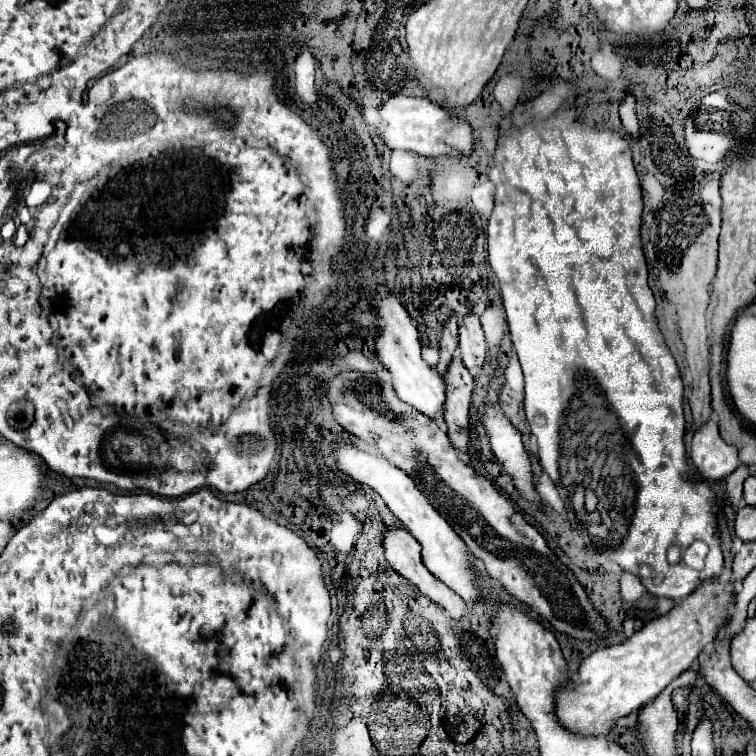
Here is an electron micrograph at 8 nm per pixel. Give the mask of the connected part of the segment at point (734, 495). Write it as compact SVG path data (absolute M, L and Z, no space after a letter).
M741 464L739 468L735 468L729 476L727 476L727 496L731 500L733 506L739 504L739 498L743 494L743 482L749 476L749 466Z

